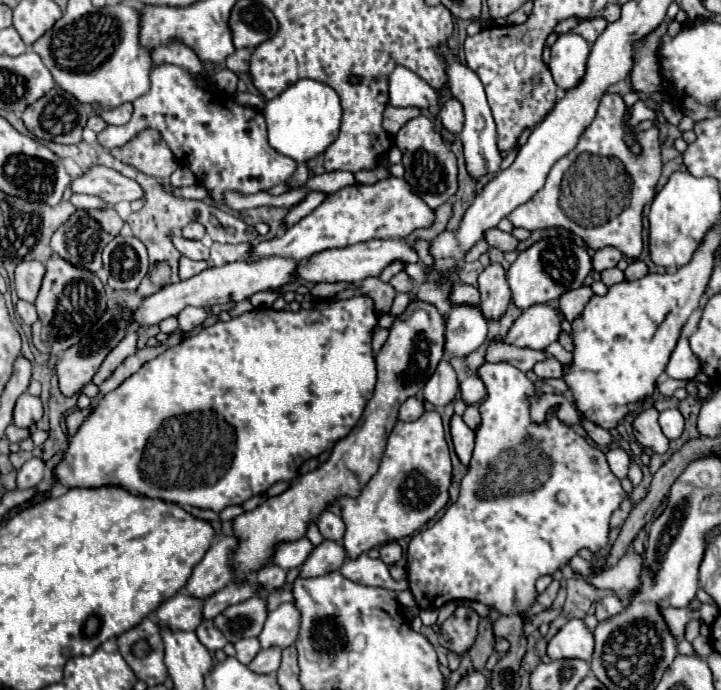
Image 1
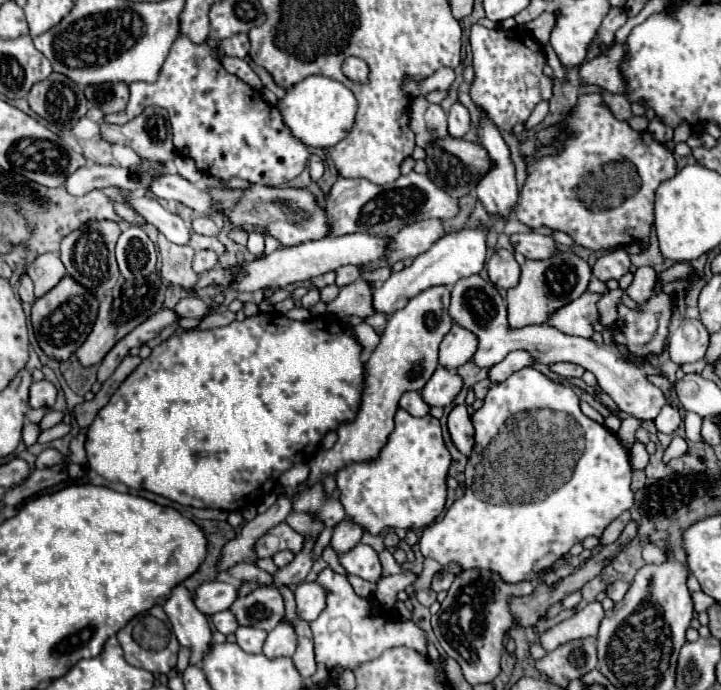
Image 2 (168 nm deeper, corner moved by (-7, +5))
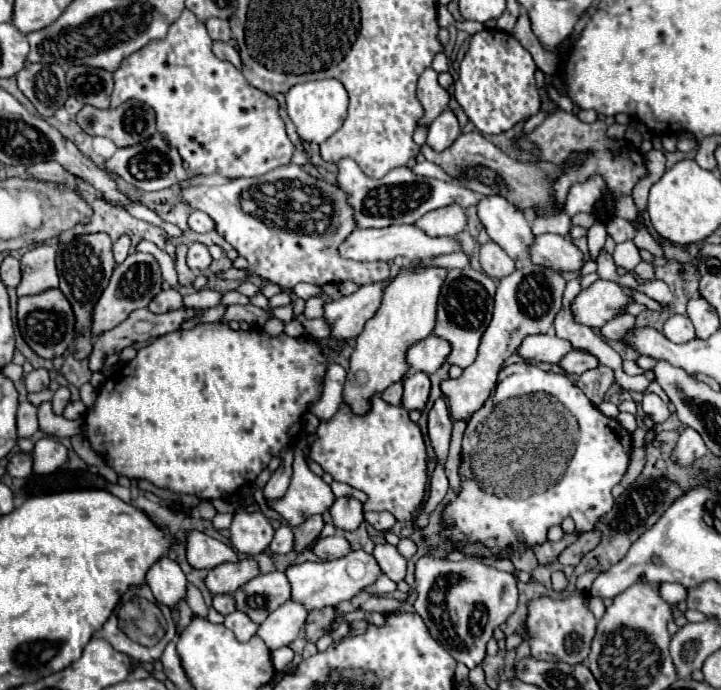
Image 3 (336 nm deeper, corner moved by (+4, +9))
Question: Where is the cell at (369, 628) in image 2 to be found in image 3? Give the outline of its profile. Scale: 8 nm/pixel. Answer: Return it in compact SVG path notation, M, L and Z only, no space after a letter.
M324 607L318 611L310 611L302 631L306 635L306 641L316 643L320 637L328 635L328 625L336 619L336 609L334 607Z

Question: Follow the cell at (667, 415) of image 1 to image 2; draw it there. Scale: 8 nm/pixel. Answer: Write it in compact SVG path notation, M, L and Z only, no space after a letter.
M665 405L659 415L655 417L655 427L661 433L675 433L677 427L683 423L683 417L679 415L677 409L673 409L671 405Z

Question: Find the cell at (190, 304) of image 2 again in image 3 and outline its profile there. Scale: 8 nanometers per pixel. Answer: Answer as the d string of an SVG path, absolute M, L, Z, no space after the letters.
M166 289L160 291L160 295L156 295L156 299L152 299L152 303L148 305L150 311L154 313L166 313L166 311L176 311L184 307L182 303L182 295L176 289Z

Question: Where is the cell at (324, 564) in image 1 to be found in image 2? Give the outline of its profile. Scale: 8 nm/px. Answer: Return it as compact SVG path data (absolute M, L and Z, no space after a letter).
M345 519L343 523L339 523L333 531L333 539L331 539L331 545L335 547L337 553L343 553L343 551L349 551L351 547L355 547L361 537L363 537L363 527L359 527L355 521L351 519Z

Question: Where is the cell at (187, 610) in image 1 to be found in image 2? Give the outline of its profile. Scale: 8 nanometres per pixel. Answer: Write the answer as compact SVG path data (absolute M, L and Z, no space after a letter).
M209 581L195 591L195 605L203 613L215 615L219 611L229 609L237 597L239 597L239 587L225 581Z

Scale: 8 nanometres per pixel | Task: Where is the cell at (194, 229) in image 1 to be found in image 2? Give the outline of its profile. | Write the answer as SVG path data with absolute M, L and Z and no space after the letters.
M199 217L199 219L195 219L195 221L193 221L193 231L199 233L199 235L207 235L207 237L213 237L213 235L219 233L215 221L209 219L209 217Z

